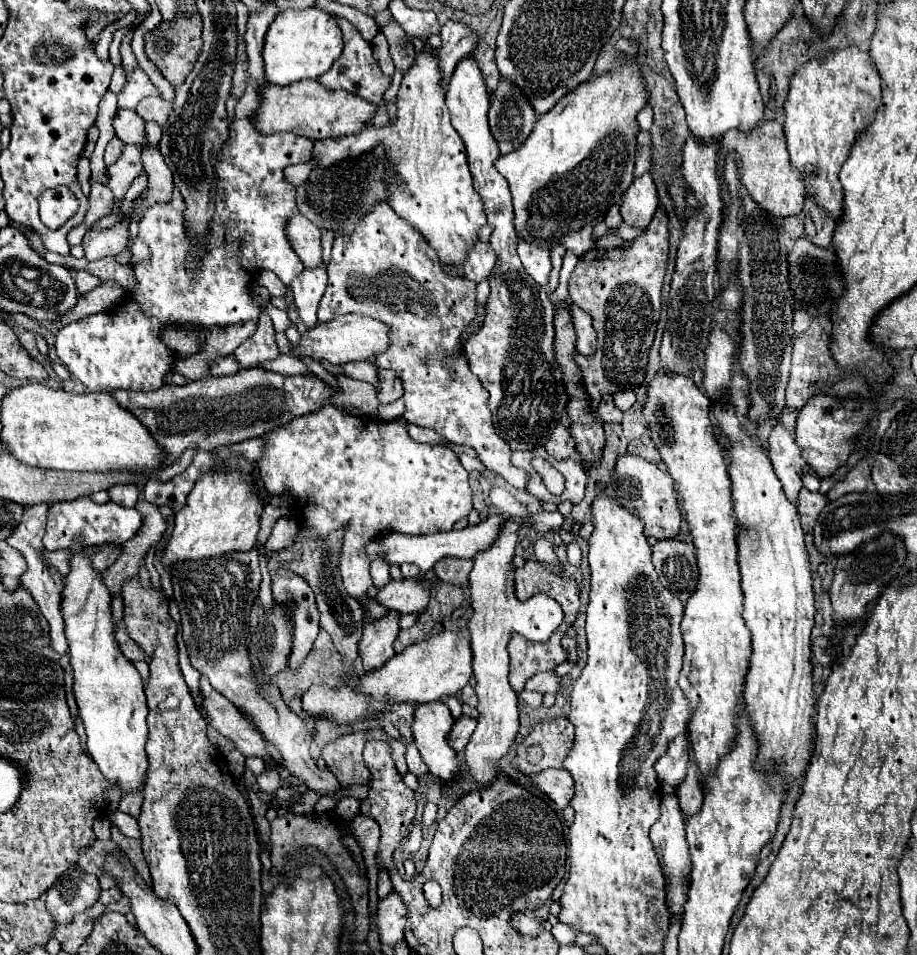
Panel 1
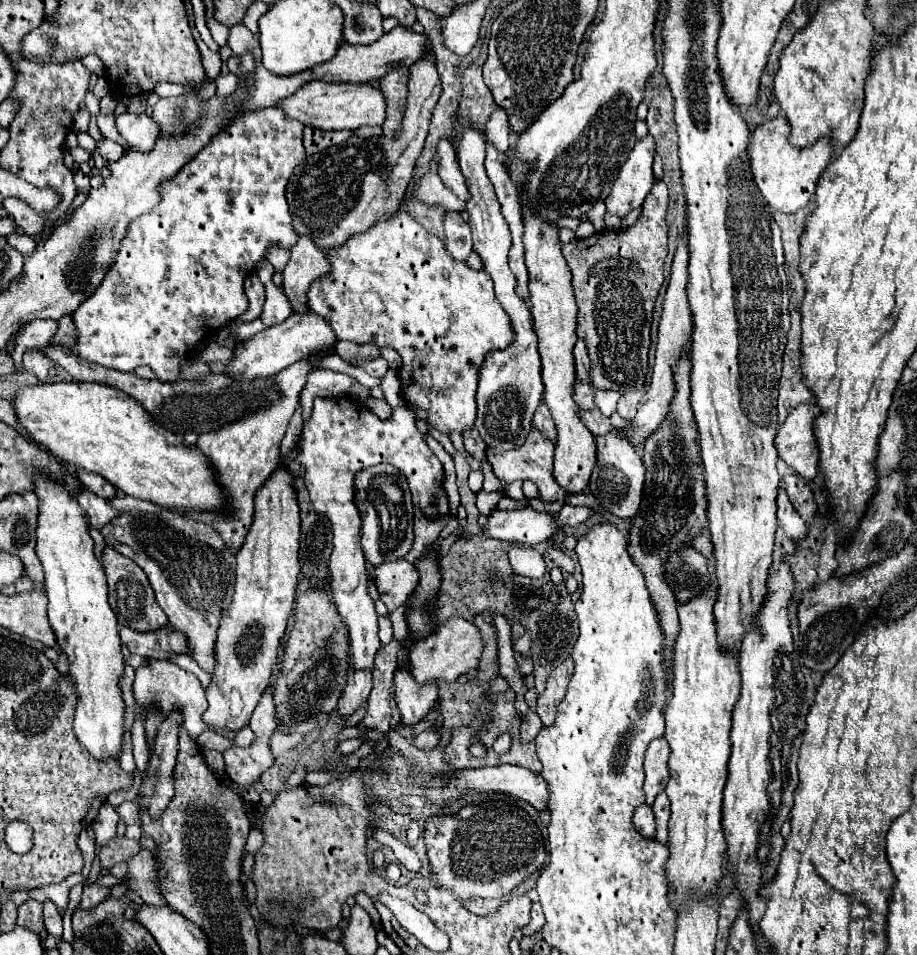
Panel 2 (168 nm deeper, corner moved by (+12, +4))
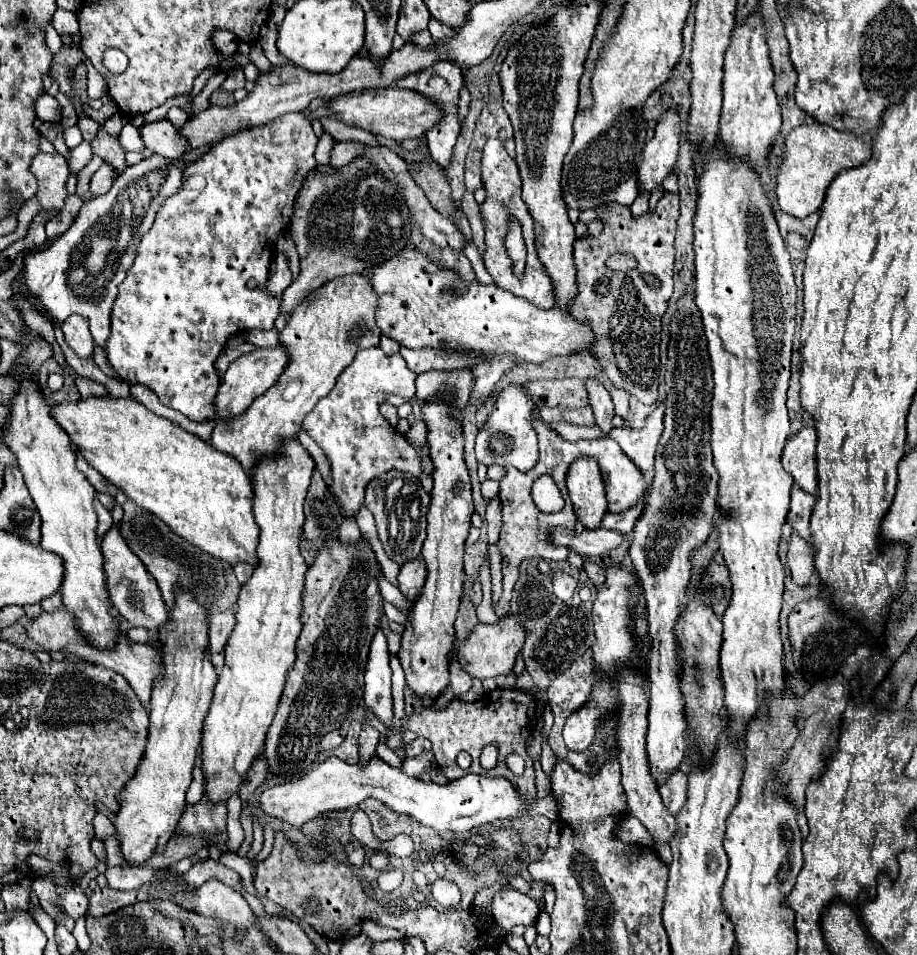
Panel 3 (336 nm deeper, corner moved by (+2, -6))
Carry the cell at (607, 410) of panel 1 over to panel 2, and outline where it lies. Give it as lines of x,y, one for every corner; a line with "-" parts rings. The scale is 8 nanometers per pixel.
582,380
576,382
574,398
576,398
576,404
580,406
580,410
594,410
596,408
596,404
594,404
594,388
588,382
582,382

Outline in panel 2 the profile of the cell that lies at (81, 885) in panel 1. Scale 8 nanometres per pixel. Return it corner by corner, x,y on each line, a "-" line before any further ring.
52,900
44,902
44,912
42,914
44,914
44,924
46,924
48,934
60,938
62,936
62,916
58,914
58,910
56,910

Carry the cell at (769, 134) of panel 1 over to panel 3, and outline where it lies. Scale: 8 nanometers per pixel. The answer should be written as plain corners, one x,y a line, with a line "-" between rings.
802,124
794,128
788,134
786,148
784,148
784,160
778,172
778,202
780,208
796,218
806,218
812,212
818,212
826,190
830,182
846,168
856,168
872,158
872,146
874,136
872,134
850,134
850,132
838,132
824,124

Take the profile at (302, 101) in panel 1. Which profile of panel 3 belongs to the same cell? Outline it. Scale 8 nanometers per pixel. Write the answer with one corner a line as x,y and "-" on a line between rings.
398,86
370,88
370,90
350,92
348,96
338,96
332,100
330,110
340,114
346,124
356,124
368,132
382,134
396,142
402,142
406,138
424,136
430,128
434,128
440,122
440,118
444,114
428,96
424,96
420,92
404,90

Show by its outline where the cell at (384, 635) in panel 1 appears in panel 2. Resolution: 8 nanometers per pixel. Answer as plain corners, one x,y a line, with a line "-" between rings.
352,664
348,668
348,684
344,688
344,696
338,702
338,712
342,716
354,714
360,704
368,698
372,690
372,670
356,670

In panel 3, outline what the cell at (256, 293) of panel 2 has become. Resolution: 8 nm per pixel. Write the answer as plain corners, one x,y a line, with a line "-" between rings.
274,252
266,292
272,296
280,296
290,286
290,282
292,282
292,272
288,268
288,256
284,252

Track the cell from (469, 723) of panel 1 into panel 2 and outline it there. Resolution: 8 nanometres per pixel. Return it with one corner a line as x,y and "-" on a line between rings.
424,730
414,738
414,744
426,752
438,746
438,742
440,742
440,730

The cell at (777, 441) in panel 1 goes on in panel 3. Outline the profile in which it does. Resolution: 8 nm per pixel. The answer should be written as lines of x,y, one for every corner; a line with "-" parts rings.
792,532
790,544
788,544
788,556
786,556
786,566
790,570
790,576
794,584
798,586
808,586
810,578
814,574
814,550
806,540
802,540
796,532

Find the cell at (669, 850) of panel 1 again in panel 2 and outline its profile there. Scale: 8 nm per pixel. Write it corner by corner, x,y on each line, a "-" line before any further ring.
648,804
638,806
632,820
634,820
636,830
640,830
640,834
644,834
646,838
654,838
654,834
656,834
656,822
654,822
654,812
652,812
652,808

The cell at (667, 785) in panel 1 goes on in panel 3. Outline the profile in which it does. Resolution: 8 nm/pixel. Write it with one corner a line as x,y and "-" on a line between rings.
682,770
674,772
674,776
670,776
670,780
666,780
666,784
658,788
664,806
672,816
676,816
686,804
686,788
688,788
688,778

